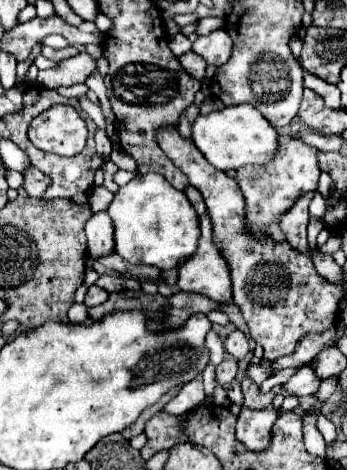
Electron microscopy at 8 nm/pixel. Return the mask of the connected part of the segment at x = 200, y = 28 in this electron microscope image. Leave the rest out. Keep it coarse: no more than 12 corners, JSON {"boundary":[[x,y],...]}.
{"boundary":[[205,17],[197,25],[197,35],[223,27],[225,19]]}

